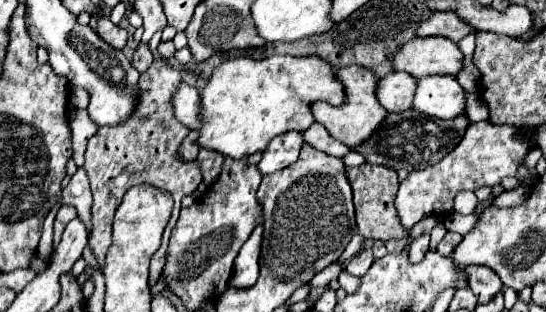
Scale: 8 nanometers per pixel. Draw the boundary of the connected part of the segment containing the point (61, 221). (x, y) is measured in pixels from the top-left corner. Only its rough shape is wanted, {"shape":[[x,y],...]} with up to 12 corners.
{"shape":[[61,206],[55,218],[53,246],[59,244],[63,228],[77,218],[73,206]]}

